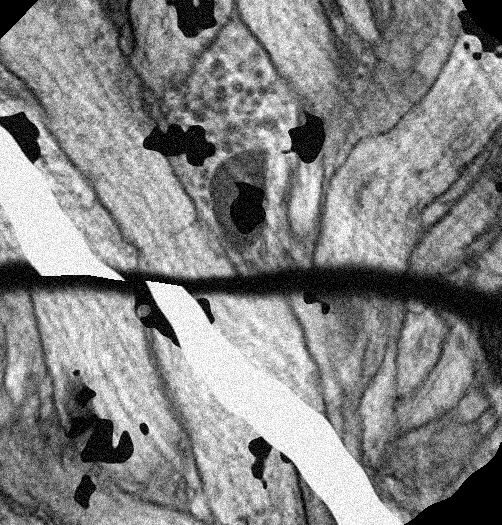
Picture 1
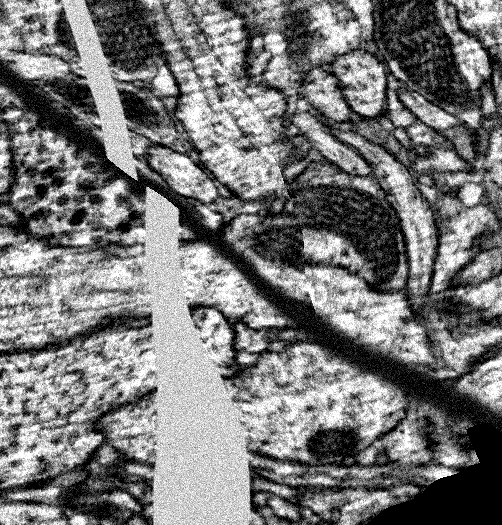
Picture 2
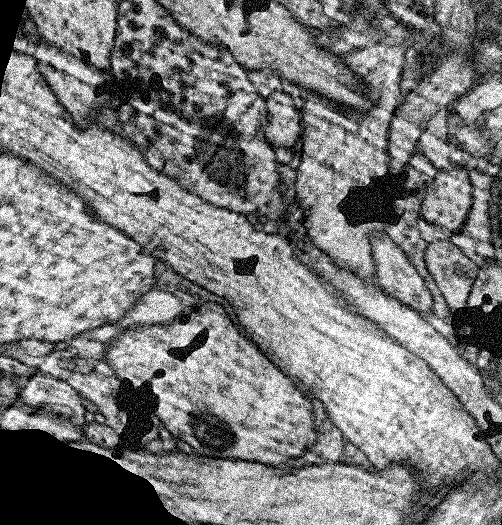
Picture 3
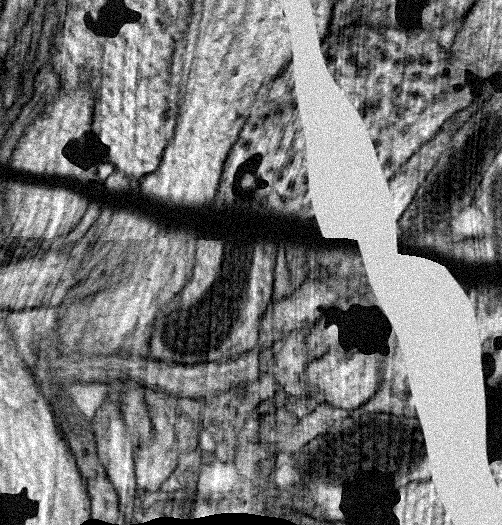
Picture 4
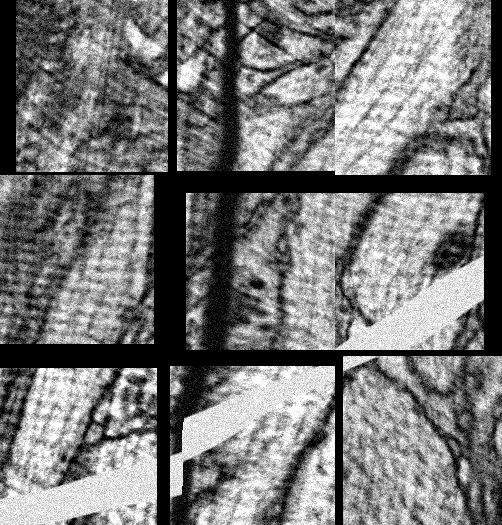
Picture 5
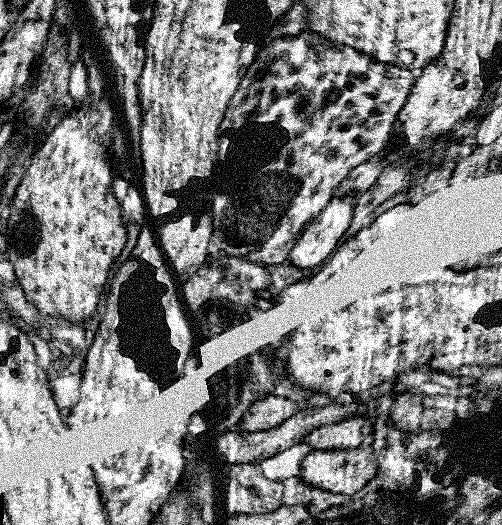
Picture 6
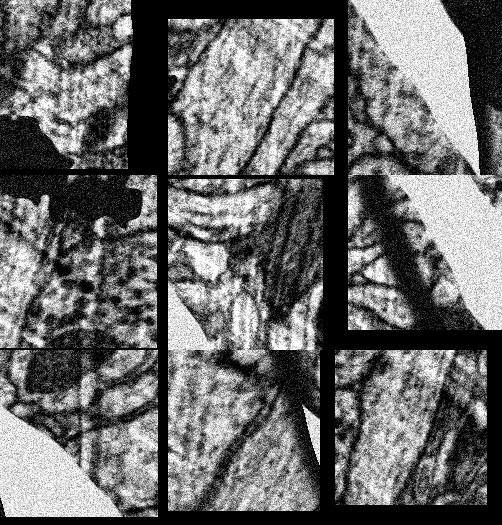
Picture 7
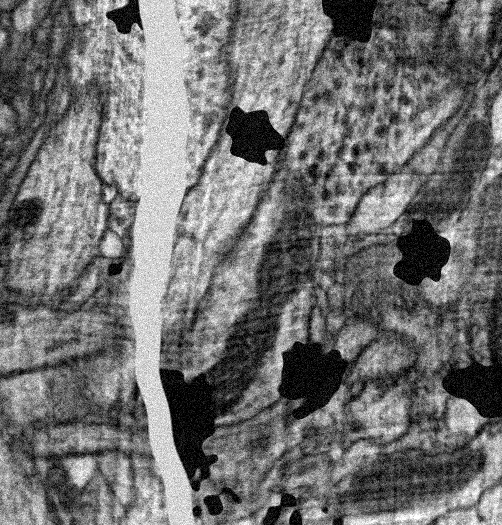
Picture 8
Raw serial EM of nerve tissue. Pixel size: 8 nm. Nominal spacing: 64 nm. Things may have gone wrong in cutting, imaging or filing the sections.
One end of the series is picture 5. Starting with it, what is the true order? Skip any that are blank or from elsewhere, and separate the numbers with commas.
5, 3, 7, 1, 6, 2, 4, 8

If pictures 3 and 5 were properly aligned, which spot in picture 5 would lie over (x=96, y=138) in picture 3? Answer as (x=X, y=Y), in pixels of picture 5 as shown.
(x=223, y=456)

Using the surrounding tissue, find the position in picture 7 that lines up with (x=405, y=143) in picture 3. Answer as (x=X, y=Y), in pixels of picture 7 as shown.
(x=490, y=180)

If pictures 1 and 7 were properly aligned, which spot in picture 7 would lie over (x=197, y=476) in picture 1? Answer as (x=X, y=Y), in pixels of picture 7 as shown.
(x=199, y=52)

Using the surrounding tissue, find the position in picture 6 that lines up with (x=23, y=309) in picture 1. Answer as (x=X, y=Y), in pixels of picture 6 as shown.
(x=37, y=137)

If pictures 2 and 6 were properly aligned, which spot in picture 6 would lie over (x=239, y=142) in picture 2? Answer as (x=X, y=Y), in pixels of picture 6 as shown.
(x=380, y=320)

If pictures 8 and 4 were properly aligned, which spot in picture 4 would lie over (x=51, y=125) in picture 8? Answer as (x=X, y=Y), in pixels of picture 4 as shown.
(x=39, y=103)

